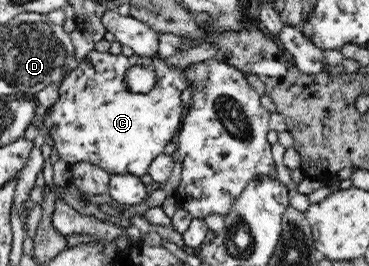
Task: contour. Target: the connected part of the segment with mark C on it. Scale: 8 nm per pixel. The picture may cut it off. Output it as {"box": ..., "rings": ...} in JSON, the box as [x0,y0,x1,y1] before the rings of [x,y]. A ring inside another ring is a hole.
{"box":[43,49,189,177],"rings":[[[95,49],[81,59],[77,68],[70,72],[59,86],[58,101],[44,116],[43,124],[52,137],[55,150],[69,164],[85,160],[114,174],[134,174],[142,177],[149,172],[150,163],[164,152],[169,142],[176,141],[176,136],[182,126],[187,111],[182,105],[182,92],[189,85],[186,67],[168,65],[164,57],[157,55],[153,58],[138,56],[114,56],[108,51],[97,52]],[[132,66],[153,67],[156,71],[156,85],[146,93],[131,94],[126,89],[125,75]]]}

